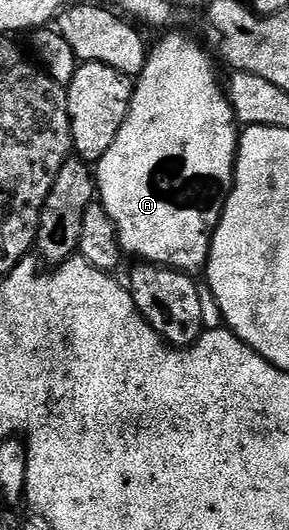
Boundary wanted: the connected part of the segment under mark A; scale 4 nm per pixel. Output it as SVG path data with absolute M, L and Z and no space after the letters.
M170 33L163 41L158 41L155 45L153 42L152 48L146 54L146 66L137 74L134 98L130 100L130 110L116 135L116 143L112 143L112 147L108 147L108 151L96 163L96 193L116 227L123 254L135 253L143 262L183 271L201 270L210 257L210 238L214 235L218 220L222 218L222 206L226 204L230 188L234 186L234 161L238 158L240 136L239 126L234 119L234 108L230 106L230 98L224 92L223 82L218 82L218 69L214 66L215 58L211 50L201 40L199 41L186 33Z

